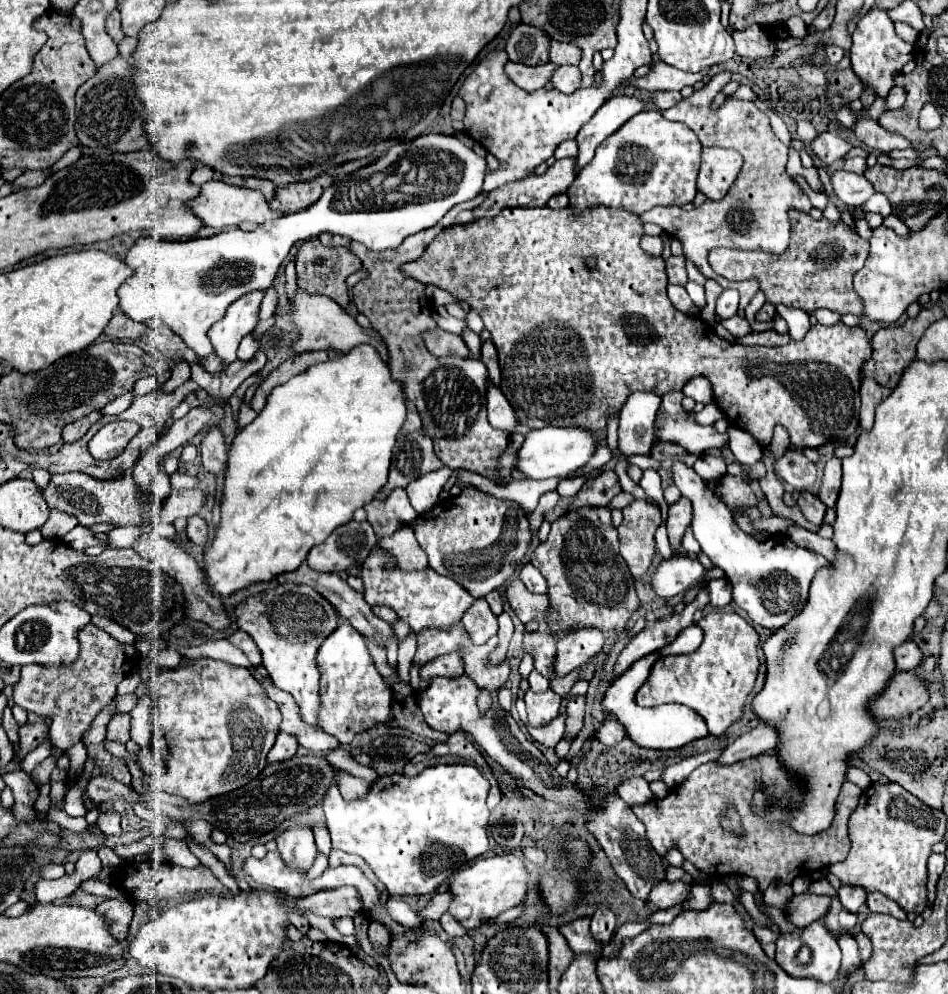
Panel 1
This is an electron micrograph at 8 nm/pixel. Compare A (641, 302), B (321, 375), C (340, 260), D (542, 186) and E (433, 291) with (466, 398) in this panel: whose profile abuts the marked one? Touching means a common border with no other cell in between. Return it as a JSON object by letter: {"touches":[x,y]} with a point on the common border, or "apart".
{"A":{"touches":[420,256]},"B":{"touches":[398,378]},"C":{"touches":[356,256]},"D":{"touches":[482,202]},"E":{"touches":[428,296]}}

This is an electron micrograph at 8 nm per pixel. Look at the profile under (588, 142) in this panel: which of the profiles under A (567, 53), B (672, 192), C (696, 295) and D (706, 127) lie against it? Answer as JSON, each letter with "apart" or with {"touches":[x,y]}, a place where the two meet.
{"A":"apart","B":{"touches":[610,135]},"C":"apart","D":"apart"}

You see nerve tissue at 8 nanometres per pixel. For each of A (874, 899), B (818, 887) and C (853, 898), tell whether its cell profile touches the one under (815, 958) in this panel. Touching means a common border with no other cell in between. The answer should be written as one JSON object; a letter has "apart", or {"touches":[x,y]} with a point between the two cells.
{"A":"apart","B":"apart","C":"apart"}

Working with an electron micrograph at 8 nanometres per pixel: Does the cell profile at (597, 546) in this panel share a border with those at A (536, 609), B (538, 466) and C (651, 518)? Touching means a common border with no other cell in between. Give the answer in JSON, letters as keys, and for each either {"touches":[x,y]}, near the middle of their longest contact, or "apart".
{"A":{"touches":[550,610]},"B":"apart","C":{"touches":[622,556]}}

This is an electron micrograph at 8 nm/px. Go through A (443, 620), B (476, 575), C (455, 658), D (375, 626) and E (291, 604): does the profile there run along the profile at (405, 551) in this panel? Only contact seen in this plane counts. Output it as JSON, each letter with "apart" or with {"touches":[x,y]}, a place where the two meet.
{"A":{"touches":[409,569]},"B":{"touches":[421,547]},"C":"apart","D":"apart","E":"apart"}

